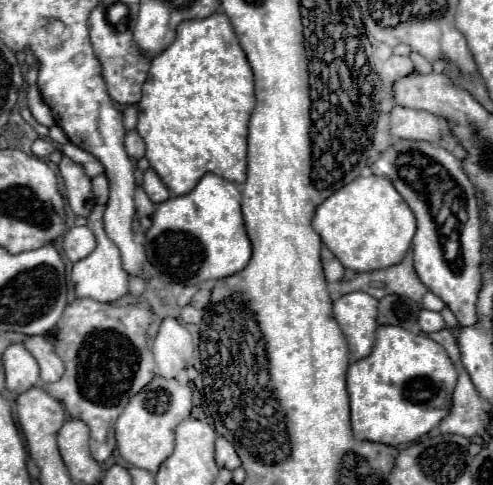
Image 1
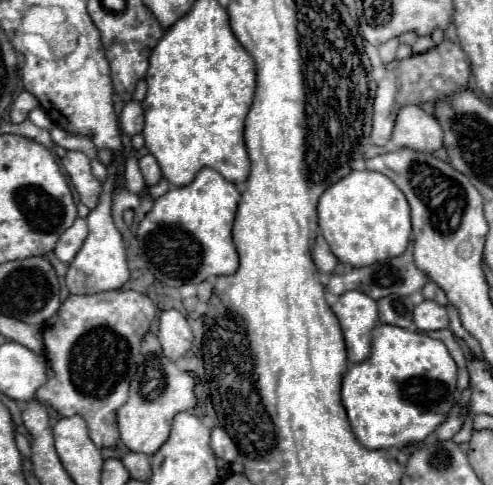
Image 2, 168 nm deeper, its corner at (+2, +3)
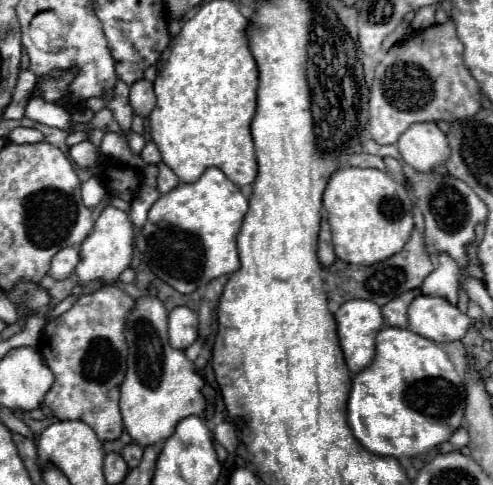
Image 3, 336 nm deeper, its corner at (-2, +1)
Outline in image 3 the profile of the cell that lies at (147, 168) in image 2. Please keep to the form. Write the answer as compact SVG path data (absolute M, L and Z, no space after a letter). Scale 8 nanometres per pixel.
M148 141L148 143L144 145L140 157L142 157L146 163L150 163L150 165L158 165L158 163L160 163L160 151L158 151L158 147L156 147L152 141Z

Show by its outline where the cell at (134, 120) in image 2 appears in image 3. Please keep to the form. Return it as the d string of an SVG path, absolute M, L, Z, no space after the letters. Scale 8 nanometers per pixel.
M138 79L132 87L130 87L130 105L134 109L134 113L138 113L140 117L148 117L152 107L156 105L156 93L152 91L154 83L146 81L146 79Z

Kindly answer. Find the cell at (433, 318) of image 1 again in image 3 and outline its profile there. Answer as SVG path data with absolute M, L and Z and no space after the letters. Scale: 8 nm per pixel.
M420 295L408 307L408 327L436 343L458 341L466 335L472 321L446 299Z

